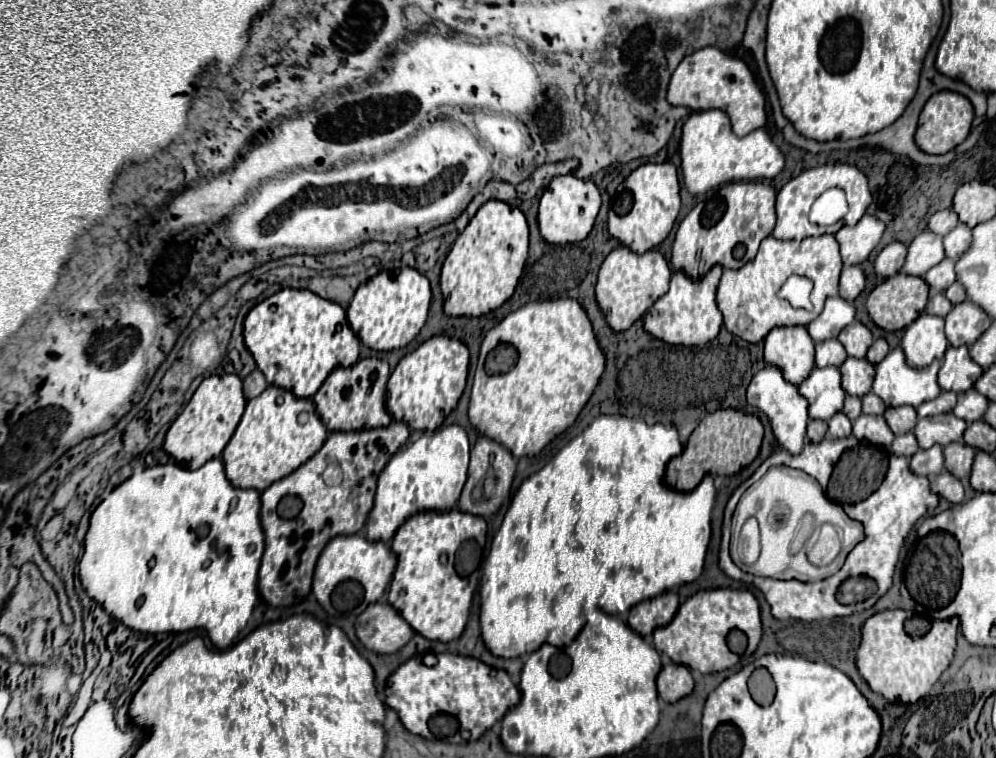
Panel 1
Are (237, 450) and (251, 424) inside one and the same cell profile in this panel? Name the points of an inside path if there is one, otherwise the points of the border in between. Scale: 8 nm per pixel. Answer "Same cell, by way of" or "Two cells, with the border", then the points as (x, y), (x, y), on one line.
Same cell, by way of (238, 451)

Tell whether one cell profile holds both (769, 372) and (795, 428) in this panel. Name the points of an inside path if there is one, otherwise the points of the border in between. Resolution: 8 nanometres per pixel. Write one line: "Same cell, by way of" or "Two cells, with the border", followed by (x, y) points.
Same cell, by way of (780, 392), (799, 425)

